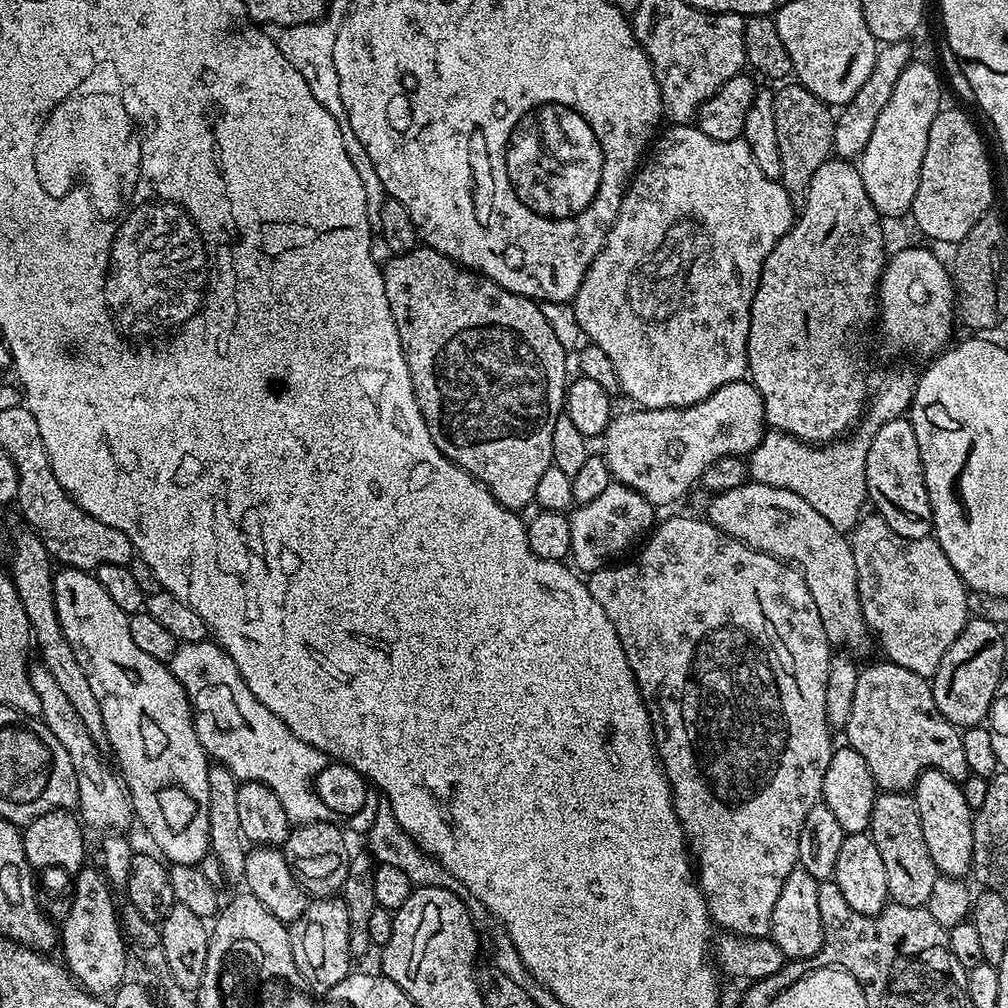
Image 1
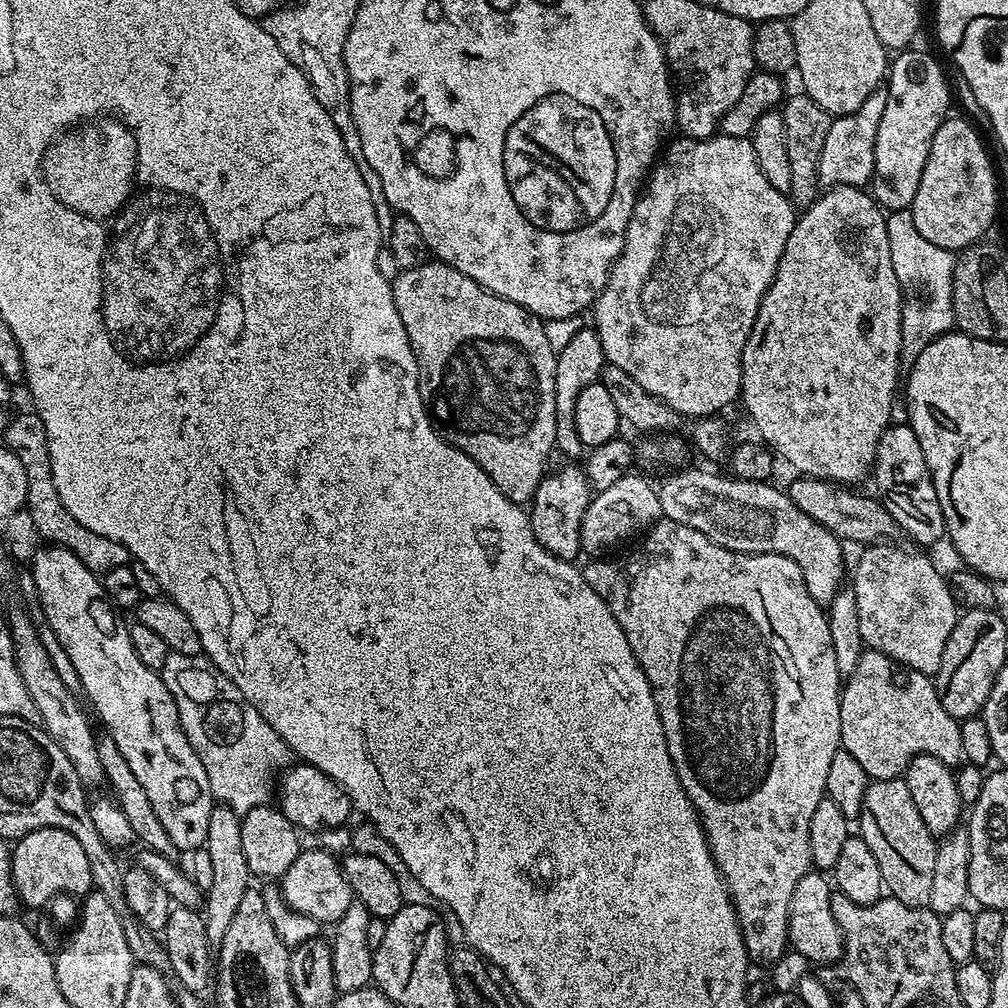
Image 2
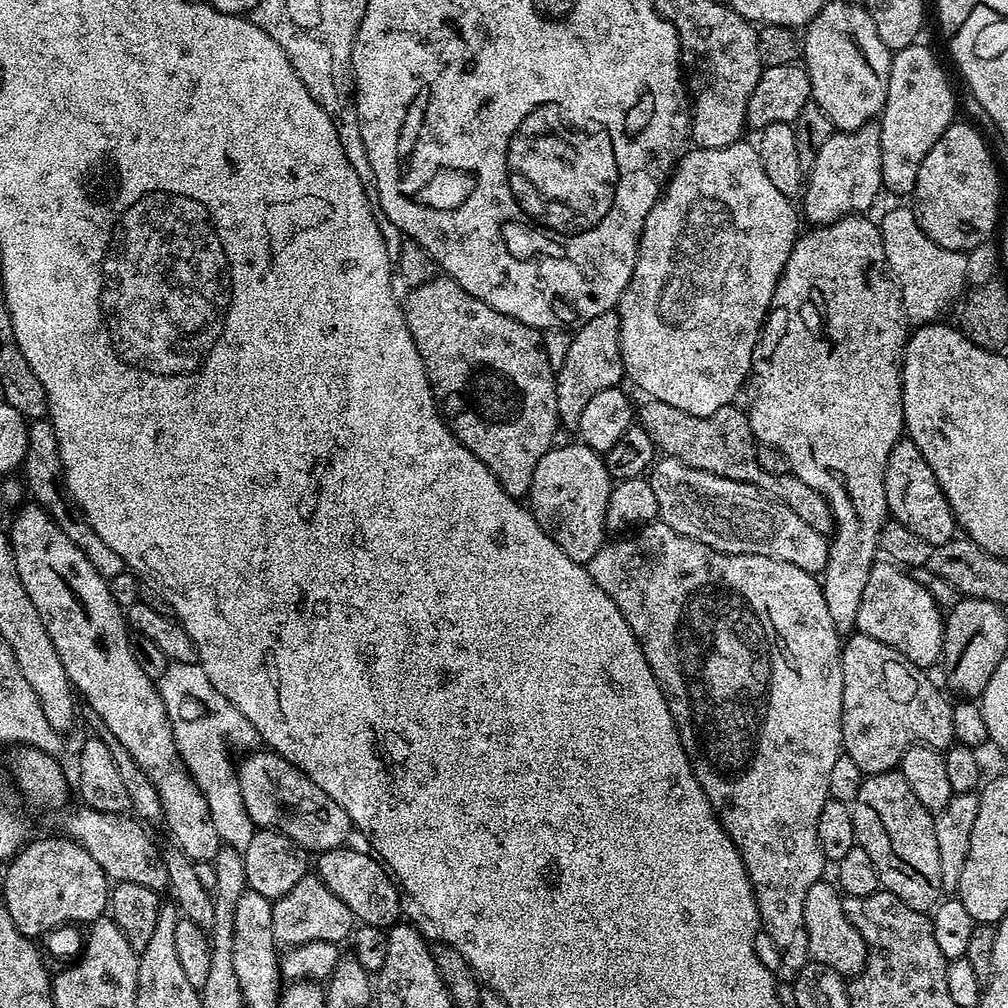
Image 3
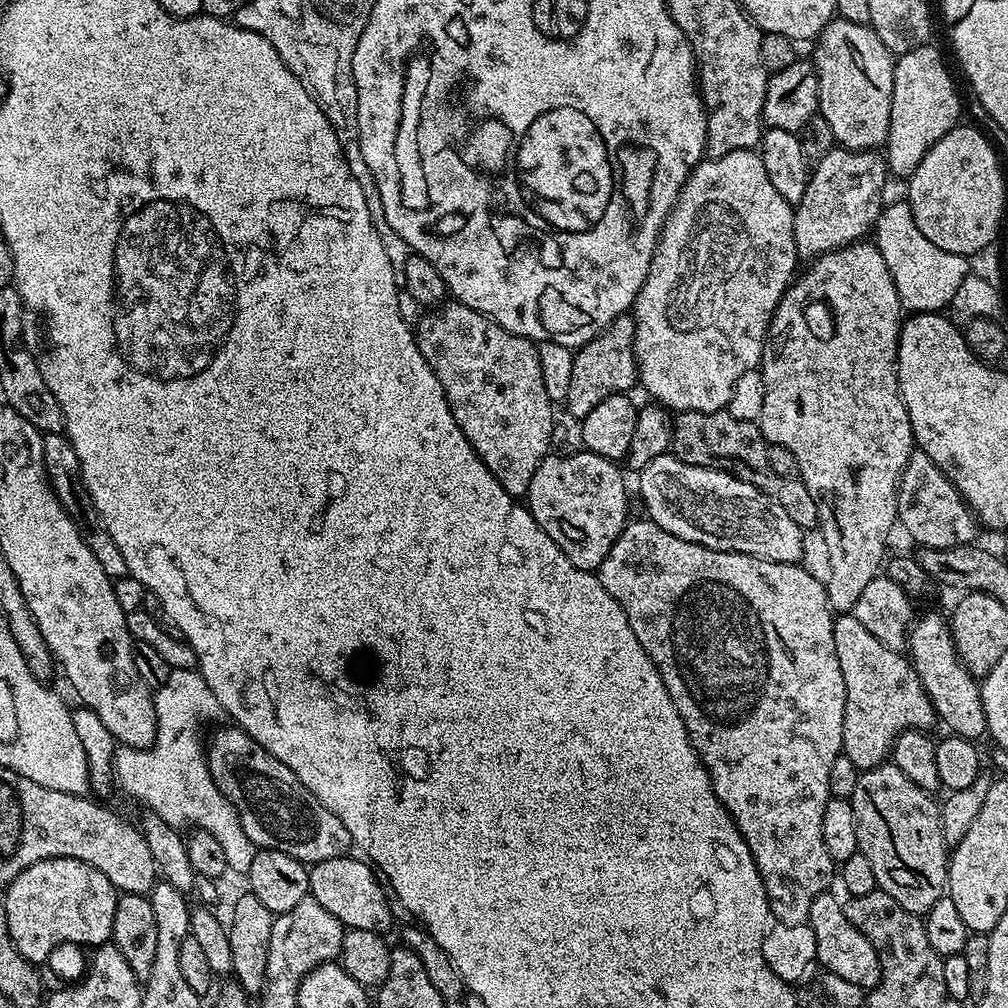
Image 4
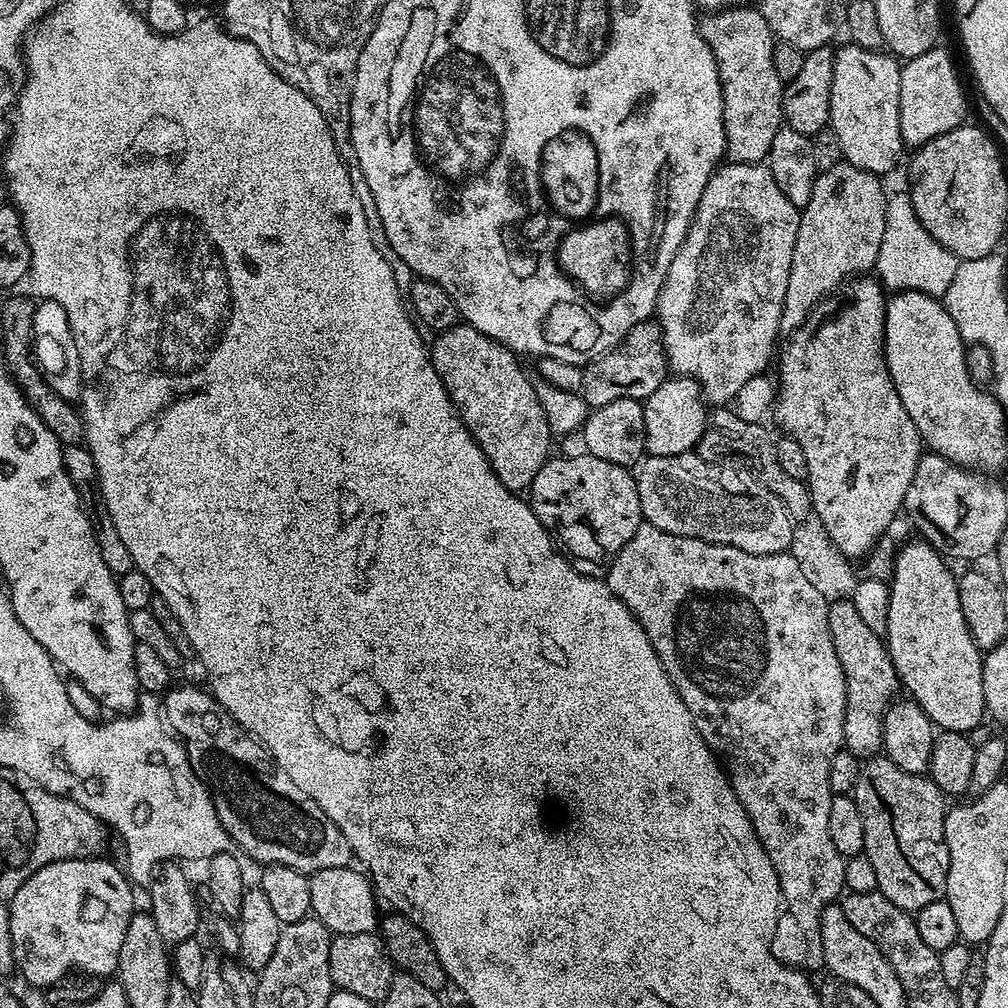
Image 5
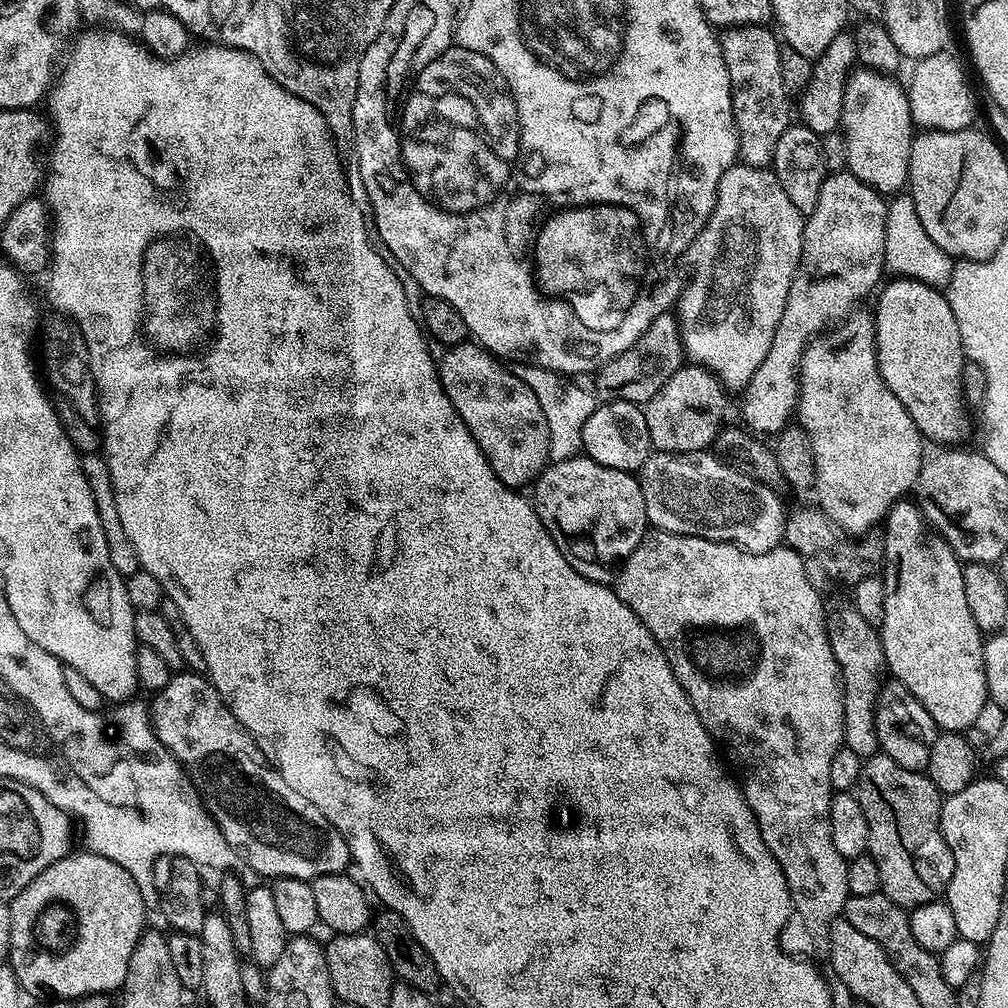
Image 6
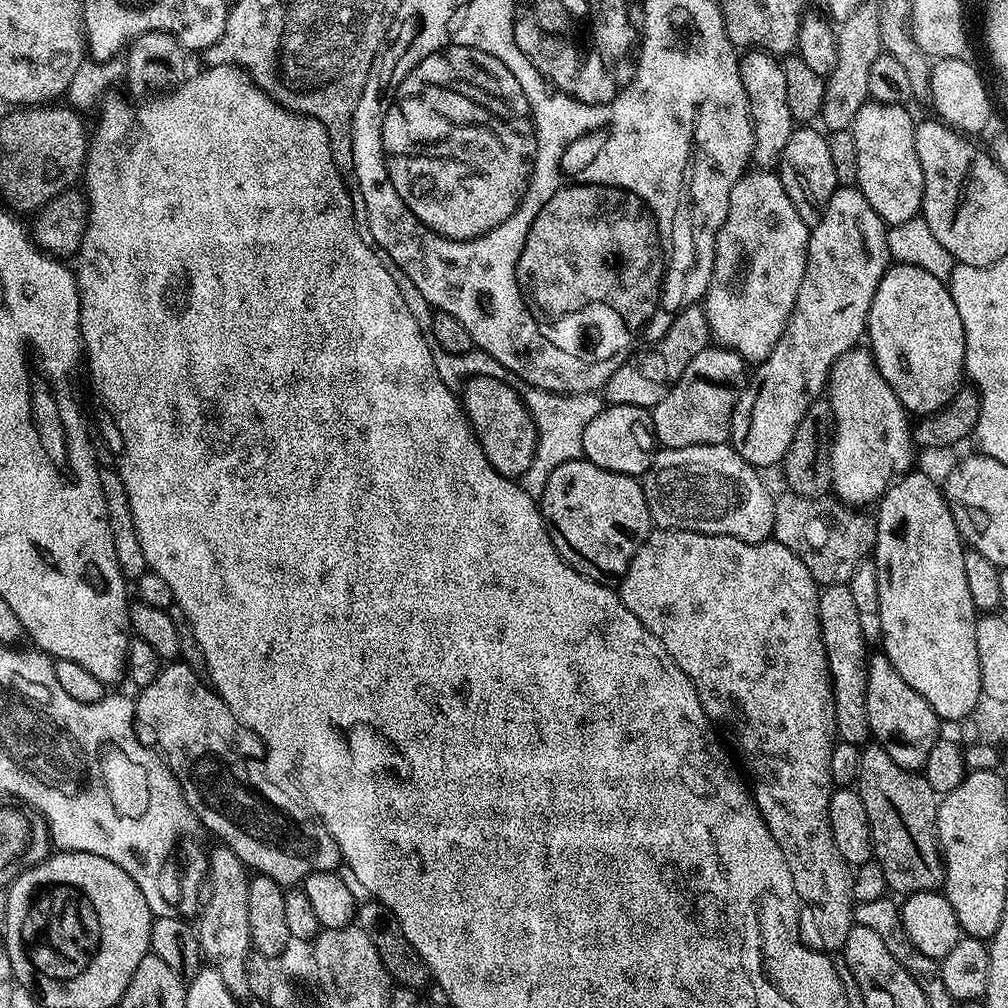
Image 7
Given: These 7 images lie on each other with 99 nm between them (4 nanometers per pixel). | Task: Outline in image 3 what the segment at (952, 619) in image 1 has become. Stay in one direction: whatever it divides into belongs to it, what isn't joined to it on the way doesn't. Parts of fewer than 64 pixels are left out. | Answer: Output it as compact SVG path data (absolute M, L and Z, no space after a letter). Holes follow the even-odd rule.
M877 562L872 565L870 570L870 579L866 581L866 590L862 590L862 606L858 606L858 618L856 619L854 628L859 635L869 636L870 638L878 638L878 642L886 642L886 646L890 646L894 650L898 650L898 654L902 654L906 658L910 658L910 662L914 662L919 668L925 670L931 669L931 664L941 659L944 654L944 621L942 609L930 593L925 590L922 584L917 582L915 575L909 574L903 567L897 566L891 562Z

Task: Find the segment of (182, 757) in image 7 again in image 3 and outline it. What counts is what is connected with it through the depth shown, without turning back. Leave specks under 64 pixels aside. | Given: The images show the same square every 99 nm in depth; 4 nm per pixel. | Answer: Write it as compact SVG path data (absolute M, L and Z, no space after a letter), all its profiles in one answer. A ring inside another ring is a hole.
M252 750L244 761L239 761L236 777L240 783L240 793L257 829L275 828L283 836L291 838L297 848L303 848L309 854L319 854L326 850L343 848L349 843L348 835L353 835L352 819L306 774L302 774L286 758L271 750Z

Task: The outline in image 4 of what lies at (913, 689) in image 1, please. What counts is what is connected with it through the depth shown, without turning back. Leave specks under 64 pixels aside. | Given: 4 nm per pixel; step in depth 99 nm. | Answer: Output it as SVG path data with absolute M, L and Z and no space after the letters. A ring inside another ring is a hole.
M851 614L837 615L833 619L832 625L834 626L834 638L836 639L838 666L842 666L842 682L846 686L846 706L844 707L844 717L842 718L842 742L844 743L842 754L846 758L850 758L850 762L854 762L854 766L858 769L876 768L879 764L885 763L889 759L894 742L903 732L909 730L928 730L931 729L932 723L937 723L936 707L932 705L931 698L926 694L926 690L914 670L911 659L904 652L896 652L890 646L878 642L878 638L874 638L874 634L870 634L870 630L866 630L866 626L862 626L862 622L858 622L858 618Z

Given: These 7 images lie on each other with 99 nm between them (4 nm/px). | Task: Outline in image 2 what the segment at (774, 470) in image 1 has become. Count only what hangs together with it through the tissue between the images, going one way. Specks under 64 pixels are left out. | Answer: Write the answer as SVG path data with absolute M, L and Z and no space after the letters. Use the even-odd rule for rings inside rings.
M907 208L887 213L886 238L890 238L890 262L894 266L898 282L901 286L908 287L909 284L912 288L920 288L920 293L913 300L908 298L904 301L900 366L907 370L914 366L914 362L918 362L918 354L922 354L922 350L926 350L930 342L956 328L952 301L956 256L942 246L934 246L934 242L927 238L922 238L922 234L918 234L918 226L914 226L911 211Z

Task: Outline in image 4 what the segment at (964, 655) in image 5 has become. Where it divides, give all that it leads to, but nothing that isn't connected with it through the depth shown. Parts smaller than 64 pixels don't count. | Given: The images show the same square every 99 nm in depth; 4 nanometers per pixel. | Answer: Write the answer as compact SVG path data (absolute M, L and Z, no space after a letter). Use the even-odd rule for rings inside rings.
M928 612L925 616L917 615L908 634L906 652L926 690L926 694L931 698L932 705L936 707L937 717L942 721L942 724L944 720L945 726L948 727L947 731L973 742L979 741L979 736L983 737L988 730L986 710L982 706L982 698L980 697L980 684L977 677L971 676L964 669L964 663L958 658L956 647L952 641L949 621L945 617L943 620L936 612Z

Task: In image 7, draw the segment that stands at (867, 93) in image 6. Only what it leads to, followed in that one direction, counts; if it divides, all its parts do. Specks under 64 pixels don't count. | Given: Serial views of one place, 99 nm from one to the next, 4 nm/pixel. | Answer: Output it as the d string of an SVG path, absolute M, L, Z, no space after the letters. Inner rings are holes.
M864 104L854 118L851 134L854 146L858 146L858 178L855 187L874 206L885 225L901 224L920 216L924 179L918 154L914 150L914 130L917 121L912 120L909 109L900 104Z

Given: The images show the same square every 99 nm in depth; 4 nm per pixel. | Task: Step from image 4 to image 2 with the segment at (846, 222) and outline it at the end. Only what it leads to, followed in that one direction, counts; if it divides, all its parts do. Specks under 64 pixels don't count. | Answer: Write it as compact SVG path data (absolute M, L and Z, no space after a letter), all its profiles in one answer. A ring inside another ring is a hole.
M881 86L854 110L832 121L826 142L822 146L822 158L818 162L820 184L824 186L854 186L864 188L871 181L874 170L874 142L878 138L878 125L886 111L887 87Z

